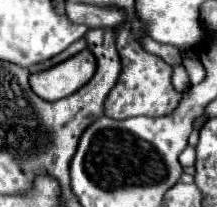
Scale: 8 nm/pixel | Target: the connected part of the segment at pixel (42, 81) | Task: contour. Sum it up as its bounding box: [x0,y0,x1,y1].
[29,48,97,102]

